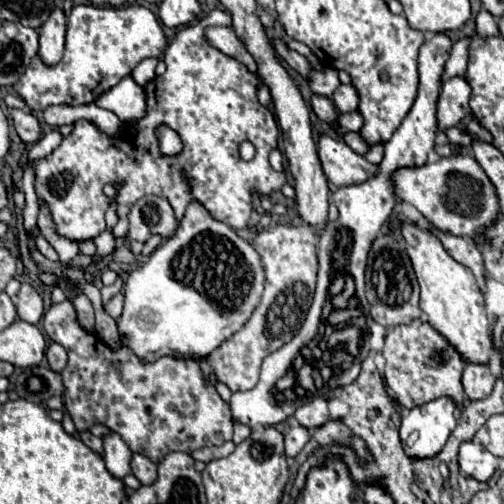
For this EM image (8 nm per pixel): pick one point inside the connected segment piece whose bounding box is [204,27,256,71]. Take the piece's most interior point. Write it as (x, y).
(224, 39)

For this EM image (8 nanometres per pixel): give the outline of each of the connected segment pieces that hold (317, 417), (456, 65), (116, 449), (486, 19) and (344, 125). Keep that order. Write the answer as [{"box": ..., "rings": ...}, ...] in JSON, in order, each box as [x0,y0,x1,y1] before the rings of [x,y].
[{"box":[294,397,330,429],"rings":[[[318,397],[314,401],[310,401],[308,405],[302,405],[300,409],[296,409],[294,417],[298,419],[298,423],[306,429],[312,429],[312,427],[320,427],[324,425],[330,415],[328,415],[328,407],[326,407],[326,399]]]},{"box":[442,39,470,81],"rings":[[[462,39],[462,41],[452,45],[450,57],[448,57],[444,73],[442,73],[442,81],[448,81],[452,77],[464,75],[464,69],[466,69],[466,63],[468,63],[468,41],[470,39]]]},{"box":[104,431,132,479],"rings":[[[110,431],[108,435],[104,435],[104,461],[106,461],[106,469],[116,477],[122,479],[130,473],[130,457],[132,451],[128,449],[128,445],[122,441],[122,437],[114,431]]]},{"box":[476,11,498,37],"rings":[[[488,11],[476,15],[476,33],[478,35],[484,35],[484,37],[498,35],[498,25],[496,25],[494,17]]]},{"box":[338,113,364,133],"rings":[[[342,113],[338,115],[338,129],[340,133],[346,133],[346,131],[360,131],[364,125],[364,119],[360,113]]]}]

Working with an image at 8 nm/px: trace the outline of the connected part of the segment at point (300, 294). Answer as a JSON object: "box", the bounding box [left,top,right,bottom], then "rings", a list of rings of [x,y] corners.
{"box":[200,225,318,393],"rings":[[[274,225],[256,233],[256,237],[252,239],[252,247],[262,257],[262,265],[266,271],[264,295],[248,323],[230,339],[226,339],[216,351],[200,359],[200,369],[208,383],[208,377],[214,375],[220,383],[228,385],[232,393],[252,389],[258,383],[264,357],[292,341],[292,337],[300,331],[314,297],[318,269],[316,241],[318,235],[310,225]]]}

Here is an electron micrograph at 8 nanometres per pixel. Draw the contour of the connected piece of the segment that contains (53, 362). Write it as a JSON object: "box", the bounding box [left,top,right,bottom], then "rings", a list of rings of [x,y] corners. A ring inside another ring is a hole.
{"box":[46,343,66,371],"rings":[[[52,343],[46,349],[46,357],[48,357],[48,363],[50,363],[52,371],[62,371],[66,367],[66,349],[62,345]]]}

